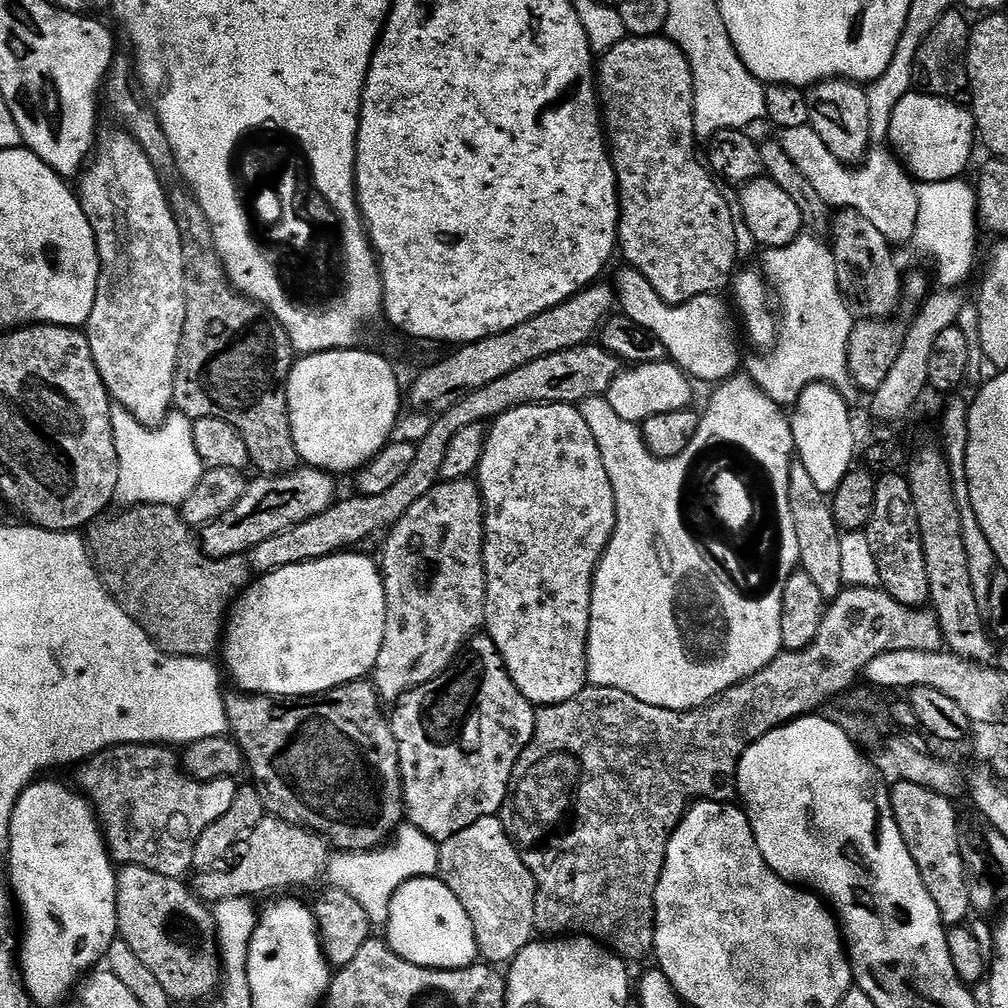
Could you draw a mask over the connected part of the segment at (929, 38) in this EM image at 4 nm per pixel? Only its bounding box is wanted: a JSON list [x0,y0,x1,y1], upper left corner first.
[912,10,972,106]

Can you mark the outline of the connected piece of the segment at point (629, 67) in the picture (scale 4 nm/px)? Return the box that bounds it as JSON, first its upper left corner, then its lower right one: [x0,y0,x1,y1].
[594,34,736,304]

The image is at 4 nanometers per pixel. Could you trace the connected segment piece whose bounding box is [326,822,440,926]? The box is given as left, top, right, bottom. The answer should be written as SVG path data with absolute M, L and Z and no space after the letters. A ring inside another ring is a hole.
M401 823L390 842L369 852L337 851L329 859L326 880L333 888L346 890L358 906L368 915L373 926L384 926L388 922L388 911L394 894L406 882L423 876L435 877L440 871L440 844L430 839L422 830L410 823Z

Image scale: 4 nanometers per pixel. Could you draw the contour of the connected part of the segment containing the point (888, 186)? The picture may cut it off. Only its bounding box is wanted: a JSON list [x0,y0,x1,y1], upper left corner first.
[778,126,918,246]

